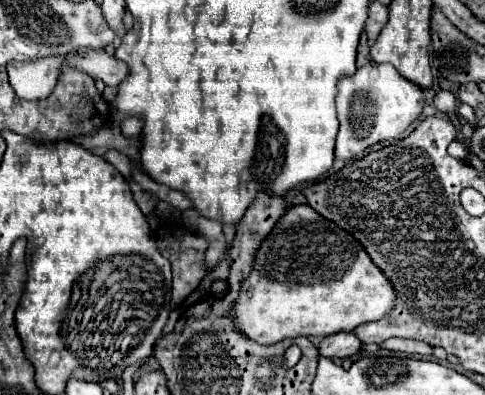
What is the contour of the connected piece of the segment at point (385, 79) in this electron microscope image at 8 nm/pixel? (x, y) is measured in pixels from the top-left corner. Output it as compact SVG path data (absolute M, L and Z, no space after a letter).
M366 63L356 69L354 75L342 77L338 81L336 109L340 119L340 131L336 139L336 159L350 161L364 153L366 147L378 141L398 139L412 121L416 121L424 109L424 91L404 79L392 65L386 63Z

